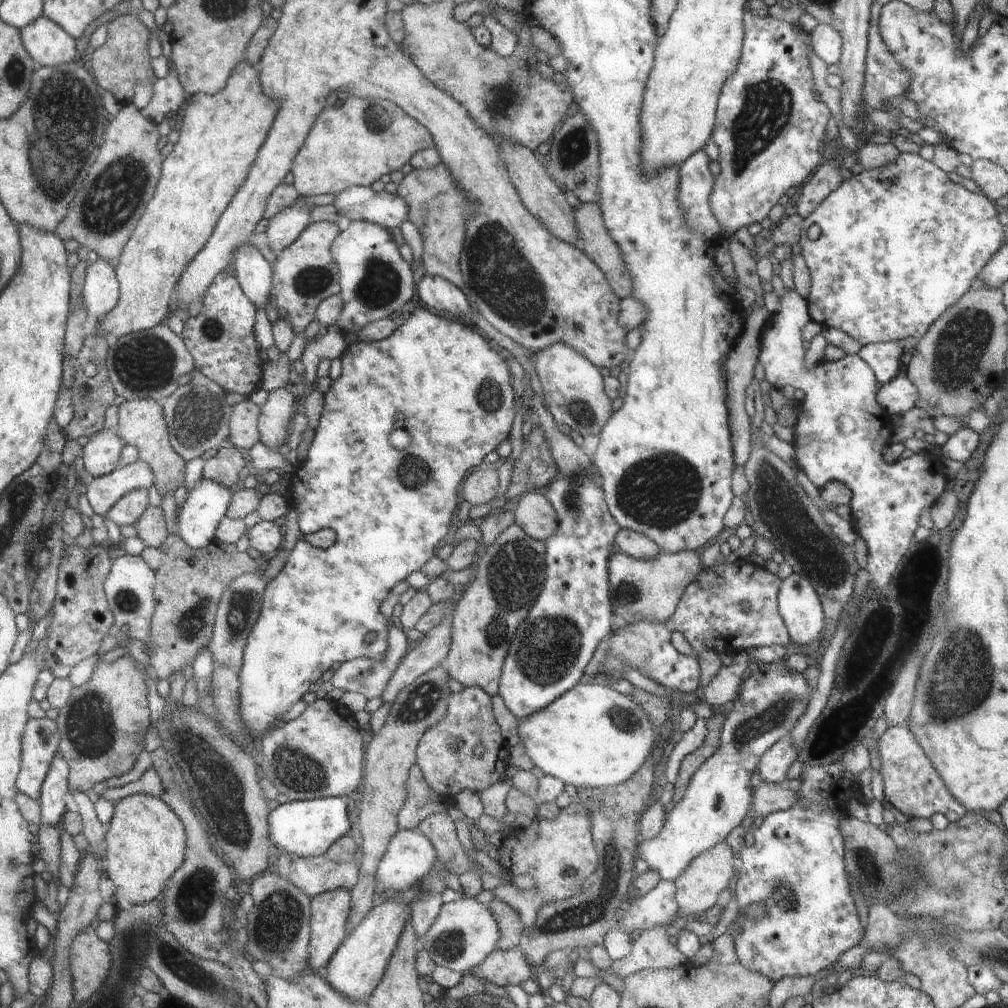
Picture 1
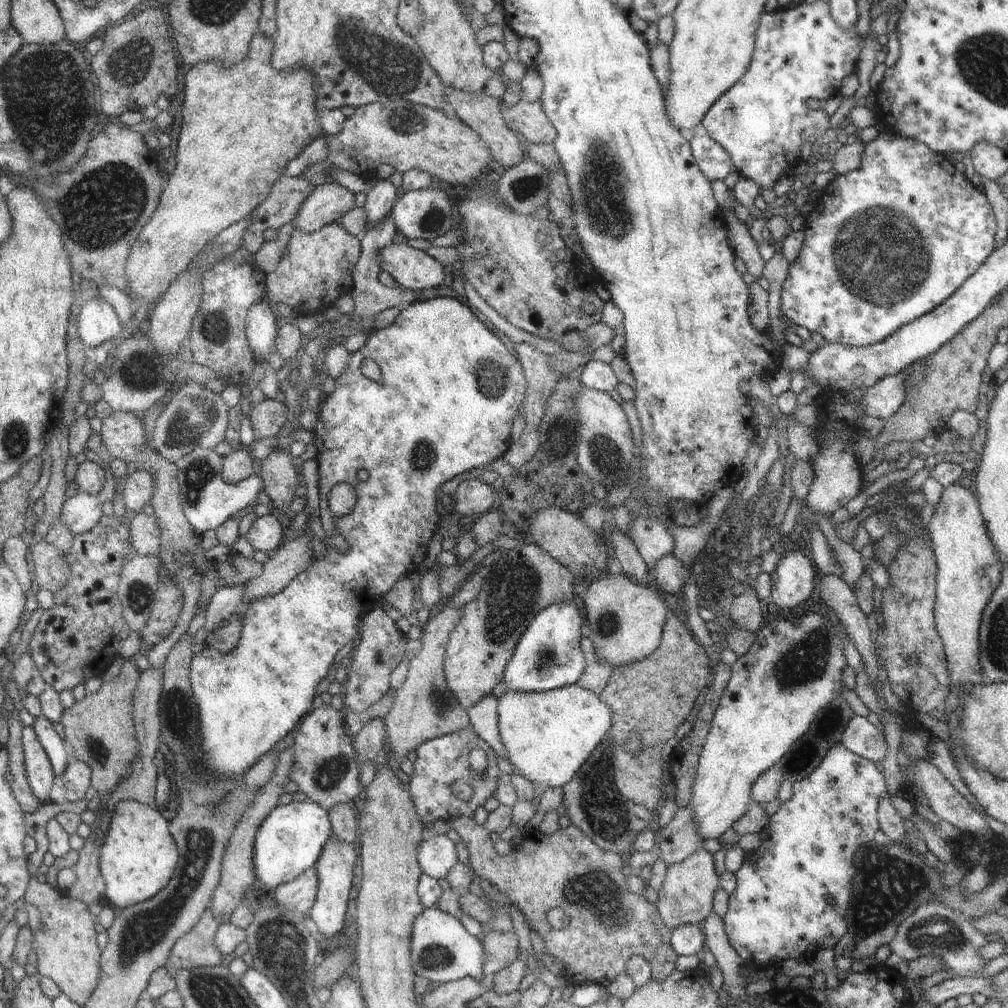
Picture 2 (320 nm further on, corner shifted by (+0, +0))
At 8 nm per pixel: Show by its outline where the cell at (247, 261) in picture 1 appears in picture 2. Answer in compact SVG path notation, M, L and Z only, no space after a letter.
M268 302L252 306L248 316L247 338L251 342L251 351L268 357L274 351L277 337L275 319L277 313L272 312Z

